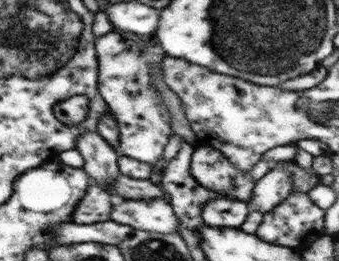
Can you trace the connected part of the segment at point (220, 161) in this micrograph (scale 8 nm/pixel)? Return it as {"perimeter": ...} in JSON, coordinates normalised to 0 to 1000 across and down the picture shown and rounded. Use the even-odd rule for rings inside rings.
{"perimeter":[[[578,556],[569,579],[560,659],[593,709],[726,782],[746,762],[752,693],[732,655],[711,655],[628,567]]]}

